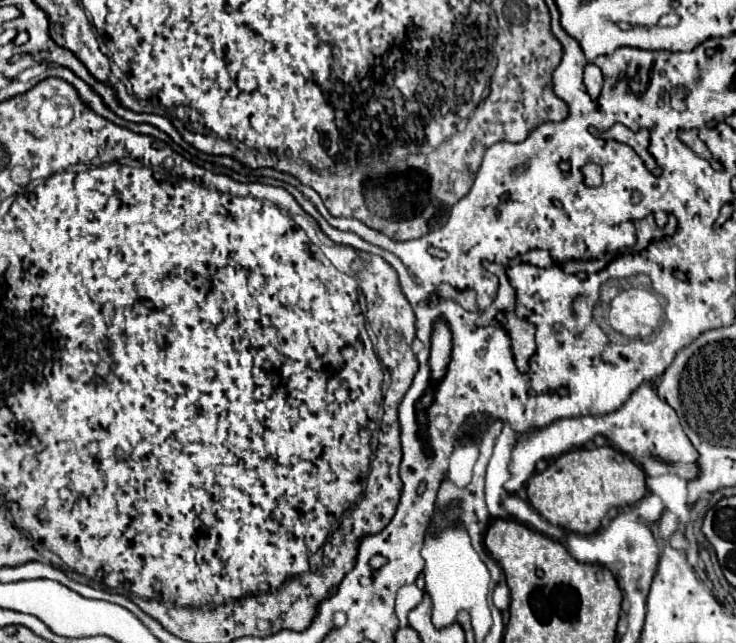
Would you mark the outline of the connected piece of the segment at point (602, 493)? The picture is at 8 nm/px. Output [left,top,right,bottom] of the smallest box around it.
[526,445,646,535]

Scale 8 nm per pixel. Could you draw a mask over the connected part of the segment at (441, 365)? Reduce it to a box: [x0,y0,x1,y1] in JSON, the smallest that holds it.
[430,323,450,383]

